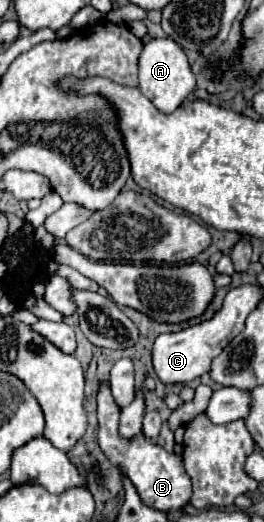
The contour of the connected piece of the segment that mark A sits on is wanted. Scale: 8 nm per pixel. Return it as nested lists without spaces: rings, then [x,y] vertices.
[[[152,39],[148,45],[144,45],[138,67],[140,67],[138,69],[138,79],[140,79],[138,89],[166,115],[174,113],[196,87],[196,77],[190,71],[184,51],[172,39]]]

